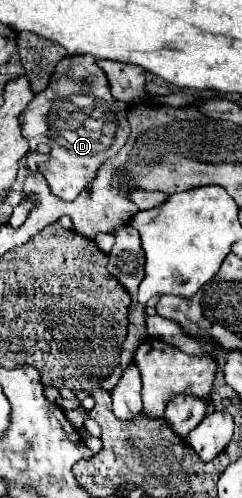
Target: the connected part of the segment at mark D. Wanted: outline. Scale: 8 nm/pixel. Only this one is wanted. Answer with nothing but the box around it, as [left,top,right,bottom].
[21,55,129,201]

